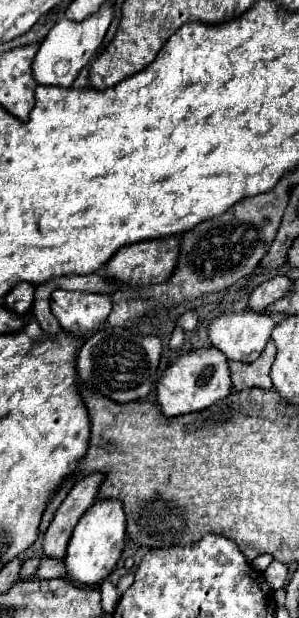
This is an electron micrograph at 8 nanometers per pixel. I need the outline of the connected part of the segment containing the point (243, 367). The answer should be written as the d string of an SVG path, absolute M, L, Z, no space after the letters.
M268 341L264 351L254 363L236 363L230 361L230 375L232 375L232 387L234 389L248 389L248 387L260 387L260 389L272 389L270 381L270 369L276 357L274 341Z

